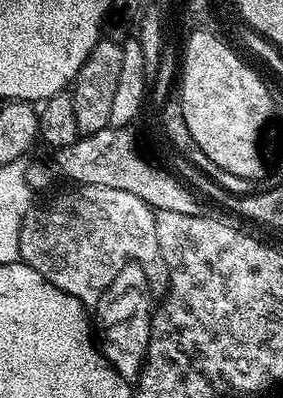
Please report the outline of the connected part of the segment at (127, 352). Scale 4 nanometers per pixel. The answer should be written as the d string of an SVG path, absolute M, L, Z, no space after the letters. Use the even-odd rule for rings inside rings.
M125 264L105 291L97 297L95 305L95 340L106 362L127 381L136 381L141 375L145 357L149 355L149 339L153 329L151 304L149 308L147 274L138 264Z

